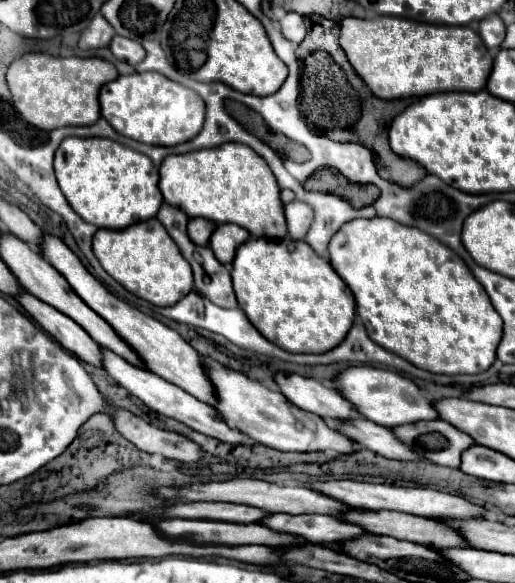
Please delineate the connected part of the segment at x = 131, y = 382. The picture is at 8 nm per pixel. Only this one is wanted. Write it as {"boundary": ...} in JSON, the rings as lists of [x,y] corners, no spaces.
{"boundary":[[[104,349],[102,353],[104,353],[104,369],[108,371],[108,375],[110,375],[112,379],[116,379],[124,389],[128,389],[130,395],[138,397],[144,405],[148,405],[152,411],[156,411],[156,413],[160,413],[160,415],[164,415],[164,417],[172,417],[172,419],[176,419],[176,421],[182,421],[184,425],[192,427],[194,431],[198,431],[198,433],[202,433],[202,435],[210,435],[210,437],[214,437],[214,439],[218,439],[218,441],[222,441],[222,443],[248,445],[248,447],[256,445],[256,441],[252,441],[252,437],[248,437],[246,433],[240,433],[238,429],[228,427],[228,423],[216,413],[216,409],[214,409],[212,405],[206,405],[206,403],[198,401],[196,397],[192,397],[192,395],[186,393],[184,389],[180,389],[180,387],[176,387],[176,385],[164,381],[162,377],[154,375],[154,373],[148,371],[148,369],[140,369],[140,367],[136,367],[136,365],[130,365],[128,361],[124,361],[122,357],[118,357],[116,353],[110,353],[108,349]]]}

